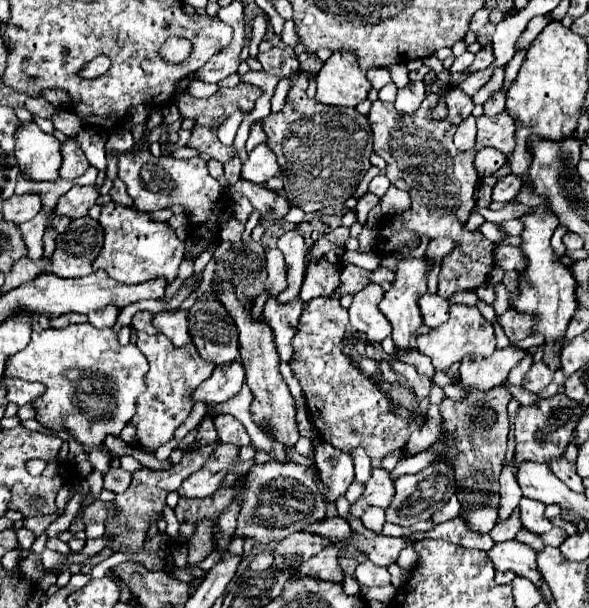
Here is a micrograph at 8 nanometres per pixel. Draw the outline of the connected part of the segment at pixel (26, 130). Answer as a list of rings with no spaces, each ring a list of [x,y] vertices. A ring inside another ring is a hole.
[[[24,122],[16,134],[16,160],[20,166],[20,174],[26,174],[30,180],[40,180],[40,182],[52,182],[58,178],[58,170],[62,164],[60,156],[60,142],[52,134],[44,134],[34,122]]]

